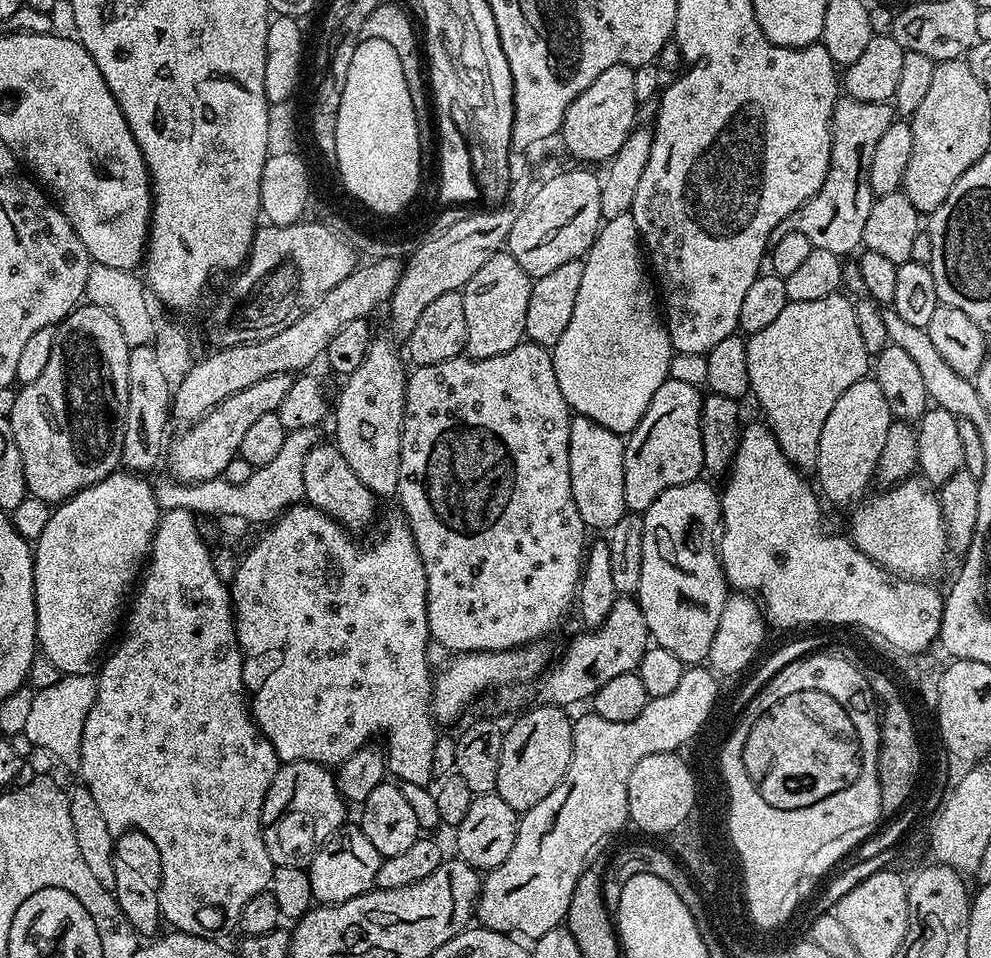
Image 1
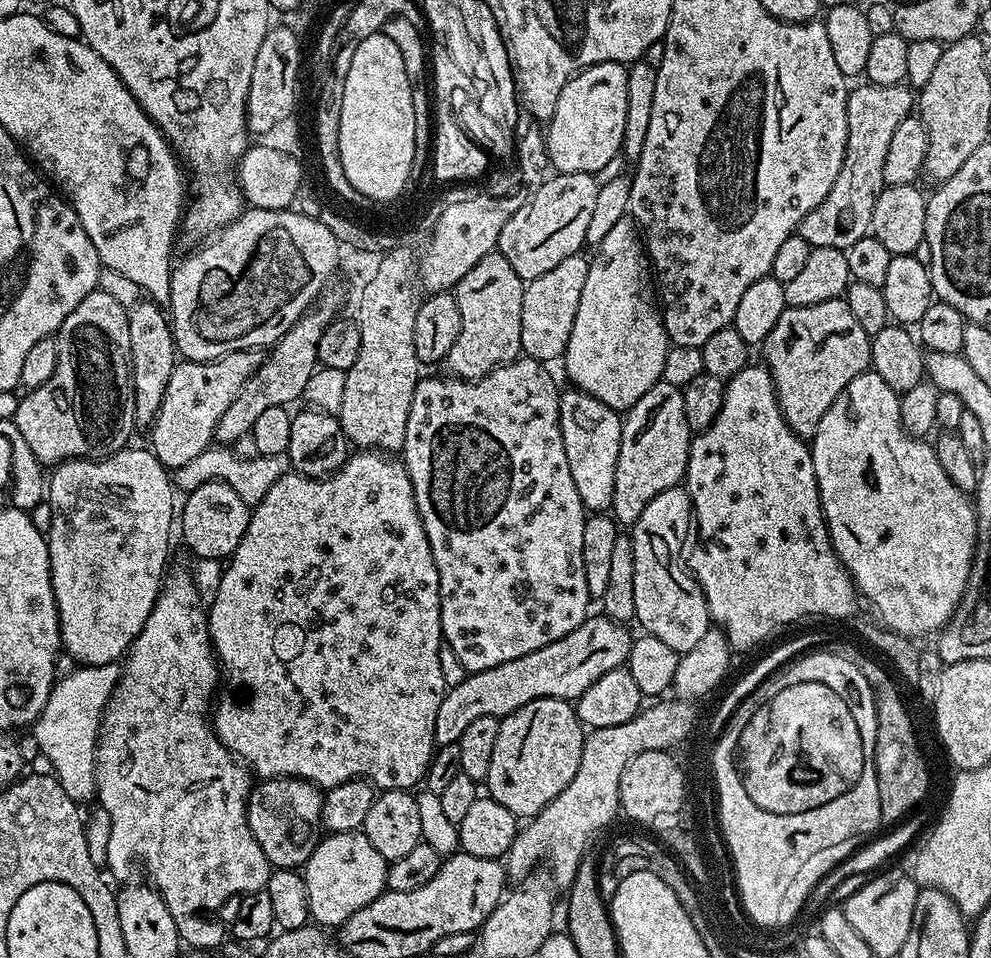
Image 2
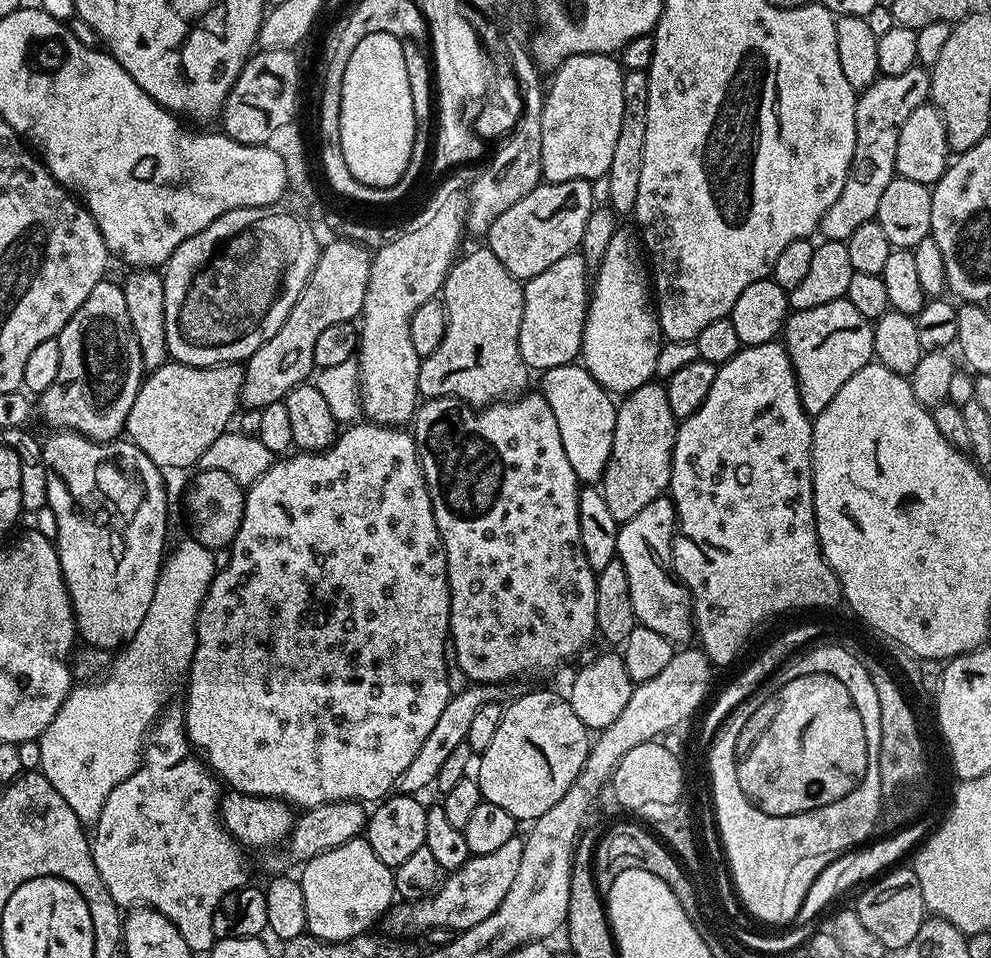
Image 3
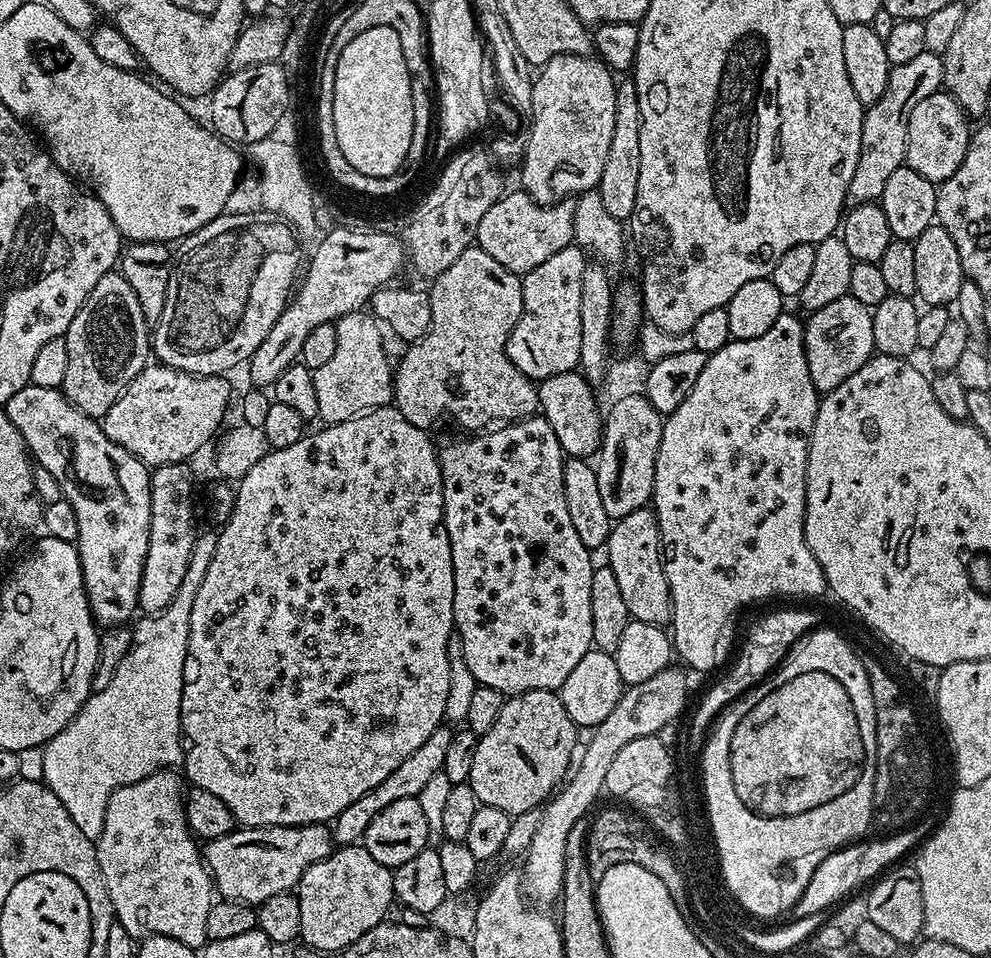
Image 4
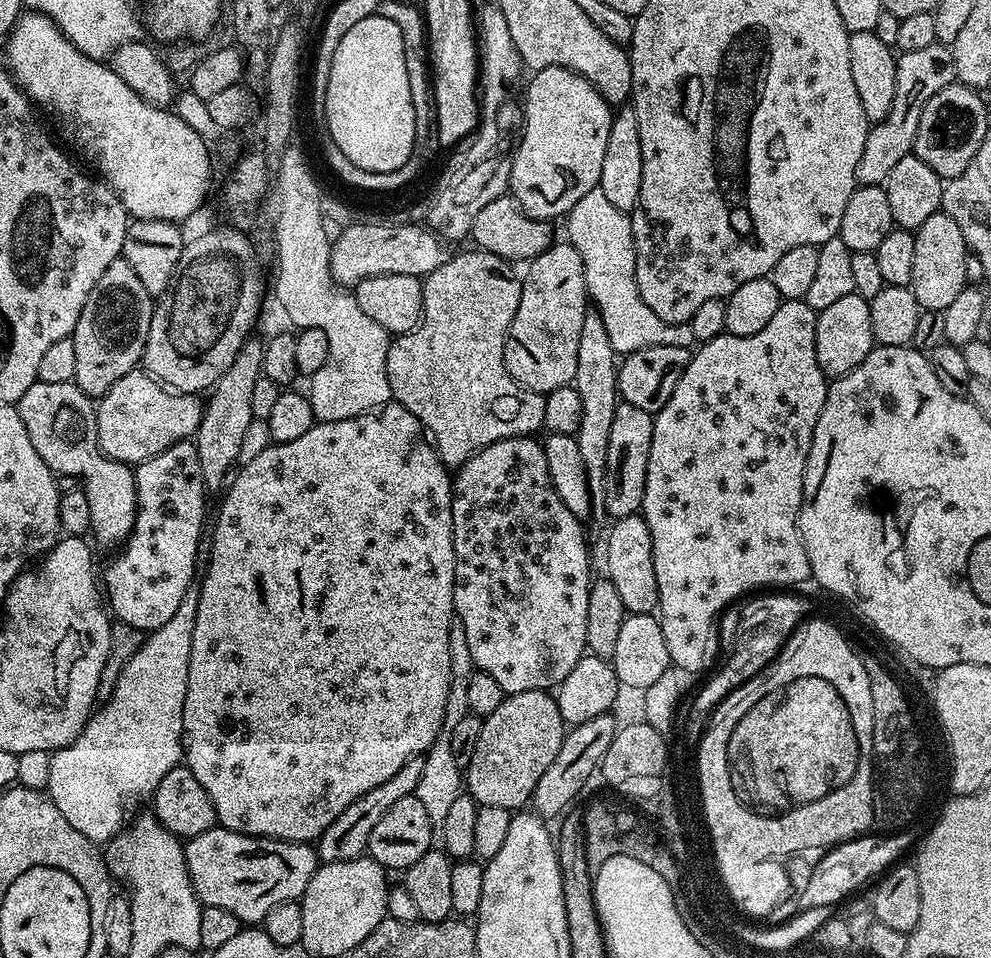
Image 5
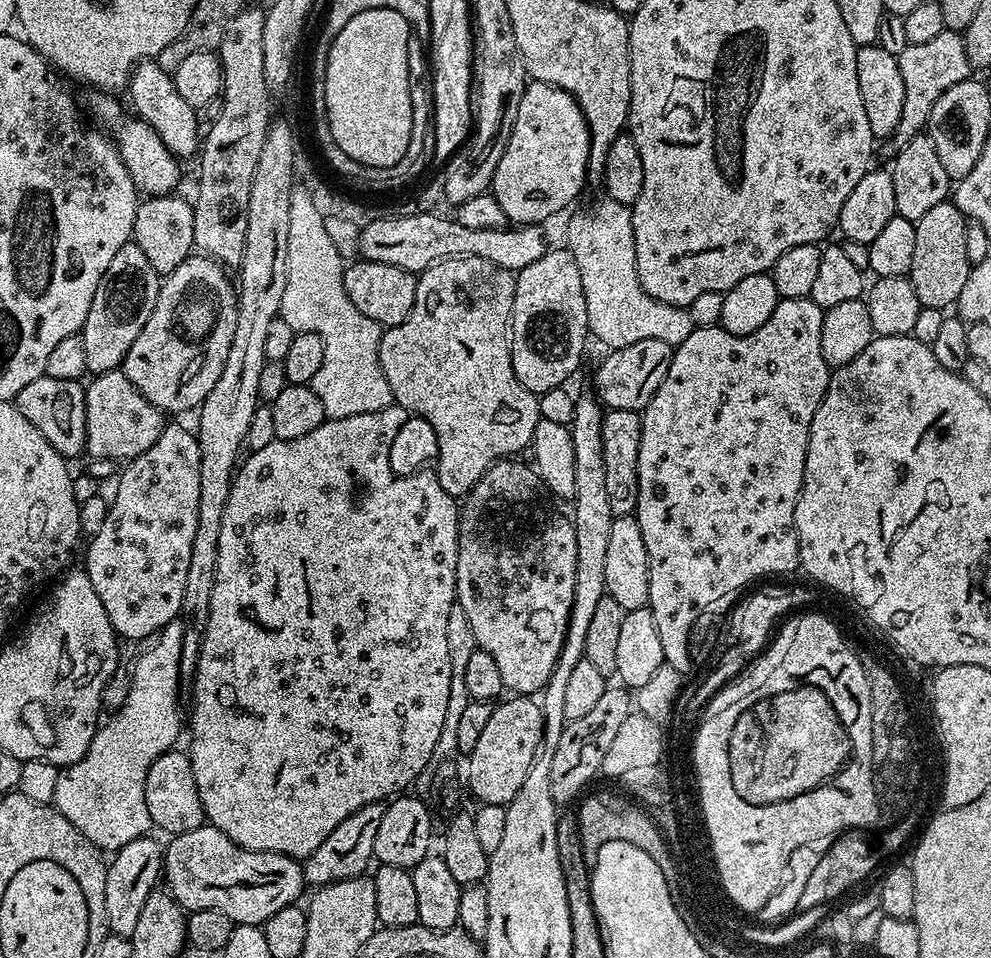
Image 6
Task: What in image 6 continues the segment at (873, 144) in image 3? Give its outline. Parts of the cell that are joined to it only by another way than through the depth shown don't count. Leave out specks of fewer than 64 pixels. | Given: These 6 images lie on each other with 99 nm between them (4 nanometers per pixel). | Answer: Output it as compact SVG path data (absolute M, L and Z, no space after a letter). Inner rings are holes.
M947 30L936 35L931 42L908 43L906 50L902 50L896 61L902 70L902 86L906 89L902 101L902 118L898 122L896 132L890 137L893 149L898 150L925 131L934 102L938 102L938 98L942 98L942 94L950 90L950 86L969 79L970 65L966 58L963 35Z

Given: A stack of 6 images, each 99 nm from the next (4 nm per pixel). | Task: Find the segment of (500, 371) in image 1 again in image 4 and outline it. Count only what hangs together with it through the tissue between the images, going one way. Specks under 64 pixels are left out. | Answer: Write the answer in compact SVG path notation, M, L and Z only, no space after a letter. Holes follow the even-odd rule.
M541 414L528 416L525 420L508 422L503 426L493 427L491 430L481 431L479 434L468 434L465 437L465 440L456 440L453 444L446 445L445 448L441 447L438 455L440 457L440 469L442 470L442 490L444 491L444 525L446 526L446 534L450 538L450 554L454 566L454 618L452 623L455 632L462 638L462 654L466 654L466 666L470 666L470 674L474 674L479 687L493 688L505 694L529 692L530 690L546 690L547 692L559 690L562 682L566 682L566 677L574 670L574 666L578 666L578 662L582 662L582 658L586 658L586 654L593 651L594 648L592 643L594 618L590 618L590 578L594 567L593 553L586 546L582 546L582 538L578 538L578 530L574 530L574 522L570 522L570 506L566 506L566 490L564 489L565 452L562 446L559 445L553 427L550 426L546 417Z

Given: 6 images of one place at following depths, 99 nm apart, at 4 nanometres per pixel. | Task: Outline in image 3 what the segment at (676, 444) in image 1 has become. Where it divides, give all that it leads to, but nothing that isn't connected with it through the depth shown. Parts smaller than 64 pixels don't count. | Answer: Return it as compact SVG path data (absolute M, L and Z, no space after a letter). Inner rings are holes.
M660 382L646 383L627 393L616 409L613 448L605 464L602 491L610 514L618 522L634 518L638 510L668 492L678 421L674 410L670 410L665 385L656 383Z

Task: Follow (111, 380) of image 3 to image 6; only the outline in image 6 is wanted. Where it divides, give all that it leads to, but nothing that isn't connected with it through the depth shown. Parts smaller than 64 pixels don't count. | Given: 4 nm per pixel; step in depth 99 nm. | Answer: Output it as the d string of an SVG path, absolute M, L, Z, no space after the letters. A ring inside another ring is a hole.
M135 242L124 244L122 250L114 254L110 266L106 266L106 274L102 274L102 282L98 282L98 290L94 290L94 302L90 302L90 314L86 314L84 327L78 333L82 338L82 350L86 350L86 366L89 373L115 372L123 365L130 346L134 346L134 338L142 334L142 326L146 326L150 314L154 314L161 283L160 273L154 270L154 266L150 266L146 254L138 250Z

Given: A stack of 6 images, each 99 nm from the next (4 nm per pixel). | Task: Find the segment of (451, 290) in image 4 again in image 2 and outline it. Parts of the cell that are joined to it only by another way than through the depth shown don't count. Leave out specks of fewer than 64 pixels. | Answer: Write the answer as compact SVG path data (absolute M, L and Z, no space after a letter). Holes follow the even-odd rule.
M498 250L486 254L486 258L470 270L470 274L460 279L454 295L458 302L458 314L462 314L462 326L454 346L450 346L446 361L451 375L462 380L477 380L521 355L524 285L525 281L514 274L514 266L510 266Z

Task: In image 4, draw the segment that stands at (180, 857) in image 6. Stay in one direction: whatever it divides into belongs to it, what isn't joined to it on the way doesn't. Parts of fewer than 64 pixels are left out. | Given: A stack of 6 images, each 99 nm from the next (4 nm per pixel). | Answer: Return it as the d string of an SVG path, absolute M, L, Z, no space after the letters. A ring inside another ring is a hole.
M307 824L306 826L270 826L269 828L237 827L226 836L207 841L203 845L204 863L212 875L215 891L225 900L241 900L243 904L259 906L266 898L274 898L274 894L291 892L299 884L302 874L314 866L314 862L322 862L334 850L332 830L328 824Z

